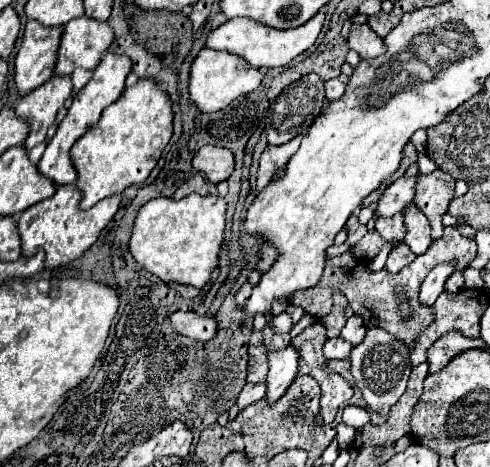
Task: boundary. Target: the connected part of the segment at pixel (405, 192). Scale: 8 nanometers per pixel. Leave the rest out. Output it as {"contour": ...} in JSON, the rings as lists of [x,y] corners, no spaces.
{"contour":[[[416,176],[412,178],[398,178],[394,184],[390,184],[380,200],[378,200],[378,216],[394,216],[396,212],[402,212],[406,208],[406,204],[412,204],[414,200],[414,190],[416,188]]]}

